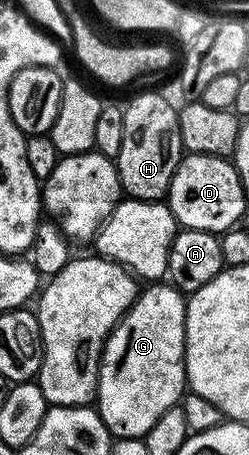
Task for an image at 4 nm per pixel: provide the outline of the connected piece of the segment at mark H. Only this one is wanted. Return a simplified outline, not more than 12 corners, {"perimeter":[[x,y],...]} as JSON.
{"perimeter":[[125,103],[116,165],[129,197],[165,199],[184,157],[176,106]]}

